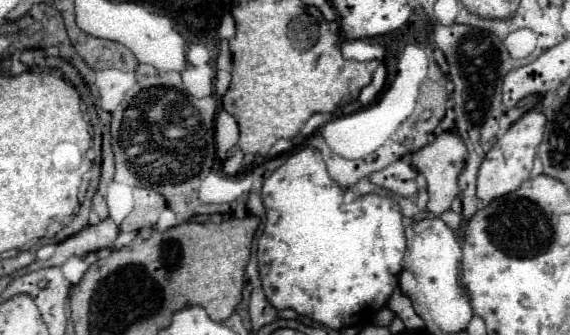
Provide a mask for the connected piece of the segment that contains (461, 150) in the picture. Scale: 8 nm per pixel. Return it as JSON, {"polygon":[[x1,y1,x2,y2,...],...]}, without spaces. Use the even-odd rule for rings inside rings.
{"polygon":[[445,131,441,135,435,137,433,143,425,145,423,149,415,151,413,153,413,165,417,167,419,173,425,175,427,179,427,191,429,191,429,205,427,205,427,211,431,215,441,215,445,213,453,199,459,195,459,185,457,185,457,177,465,165,465,143,461,141,461,137,453,131]]}

